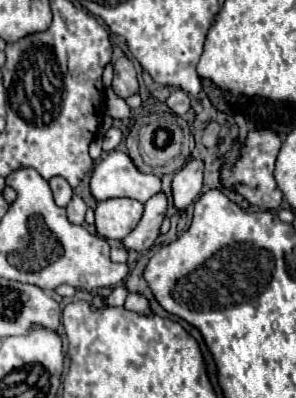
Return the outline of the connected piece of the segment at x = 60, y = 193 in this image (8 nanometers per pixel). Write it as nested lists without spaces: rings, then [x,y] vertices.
[[[50,178],[48,184],[50,184],[50,188],[52,188],[54,202],[56,202],[58,206],[66,206],[66,204],[70,202],[72,194],[74,194],[74,192],[72,192],[72,186],[70,186],[64,178]]]

